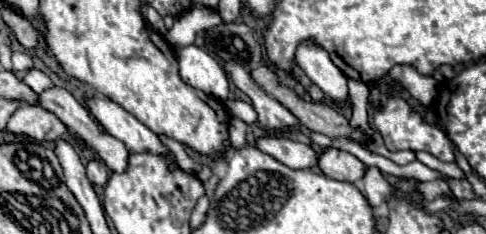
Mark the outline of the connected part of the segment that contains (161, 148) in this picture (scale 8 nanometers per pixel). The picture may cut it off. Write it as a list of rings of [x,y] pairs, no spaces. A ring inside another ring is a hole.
[[[97,96],[87,98],[89,112],[95,120],[117,140],[121,140],[131,152],[151,152],[157,156],[169,158],[169,148],[159,140],[155,132],[151,132],[145,124],[141,124],[135,116],[125,112],[119,104],[109,98]]]

